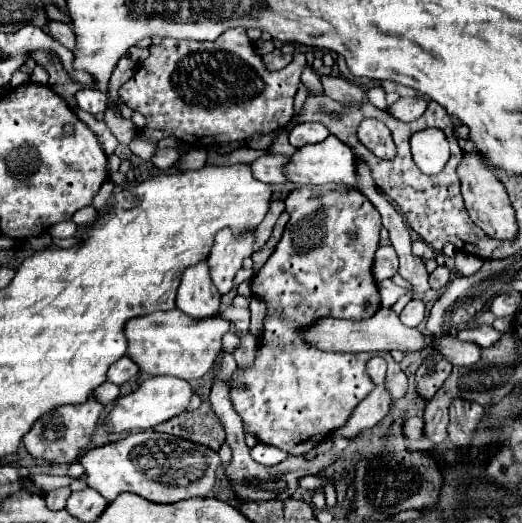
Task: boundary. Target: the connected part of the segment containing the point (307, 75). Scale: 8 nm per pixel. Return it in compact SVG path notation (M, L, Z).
M311 65L305 67L301 81L309 87L309 95L321 95L321 93L323 93L323 89L319 87L319 75L311 69Z

